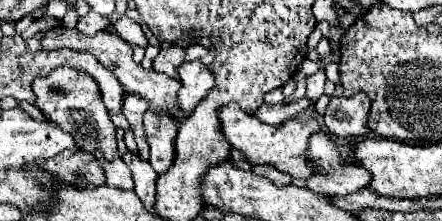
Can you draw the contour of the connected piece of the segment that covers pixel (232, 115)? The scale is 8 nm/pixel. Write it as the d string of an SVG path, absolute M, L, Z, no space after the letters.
M238 103L220 107L218 119L220 119L220 129L222 129L226 141L230 143L230 147L238 149L250 165L272 165L284 173L290 173L292 177L302 177L302 179L308 179L312 175L314 167L306 159L306 145L308 145L308 137L312 133L320 131L318 121L312 119L308 123L308 121L290 119L280 125L268 125L268 123L262 123L260 119L256 119L254 115L244 113Z

